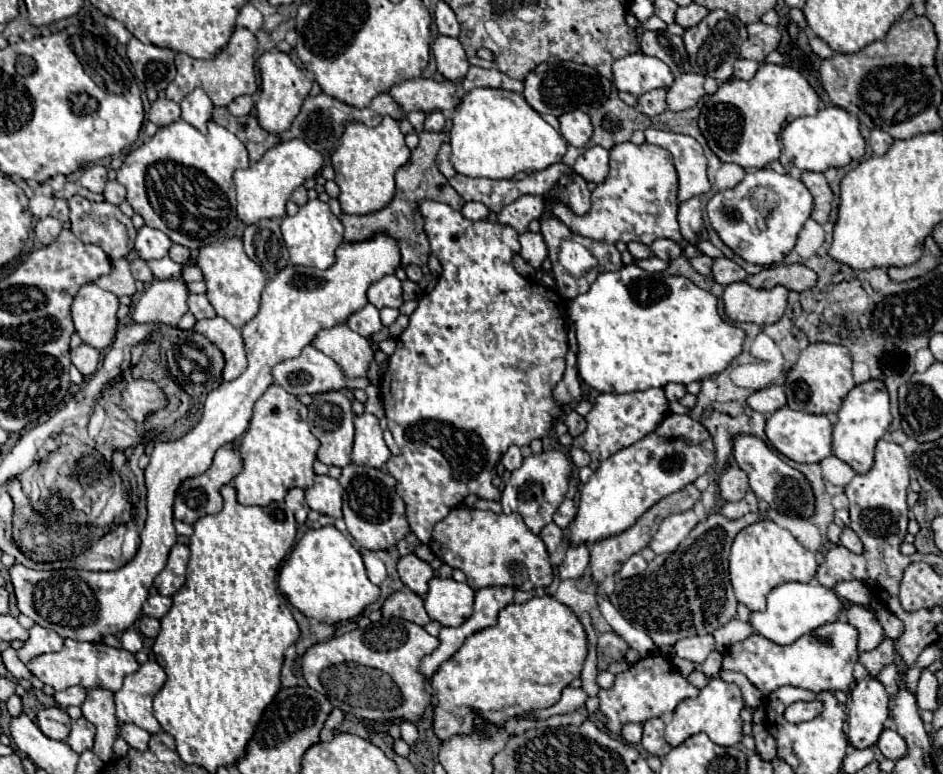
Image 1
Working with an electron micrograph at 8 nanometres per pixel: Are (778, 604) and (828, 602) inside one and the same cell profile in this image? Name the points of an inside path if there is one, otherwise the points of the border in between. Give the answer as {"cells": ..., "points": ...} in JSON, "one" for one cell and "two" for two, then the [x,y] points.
{"cells":"one","points":[[804,601]]}

